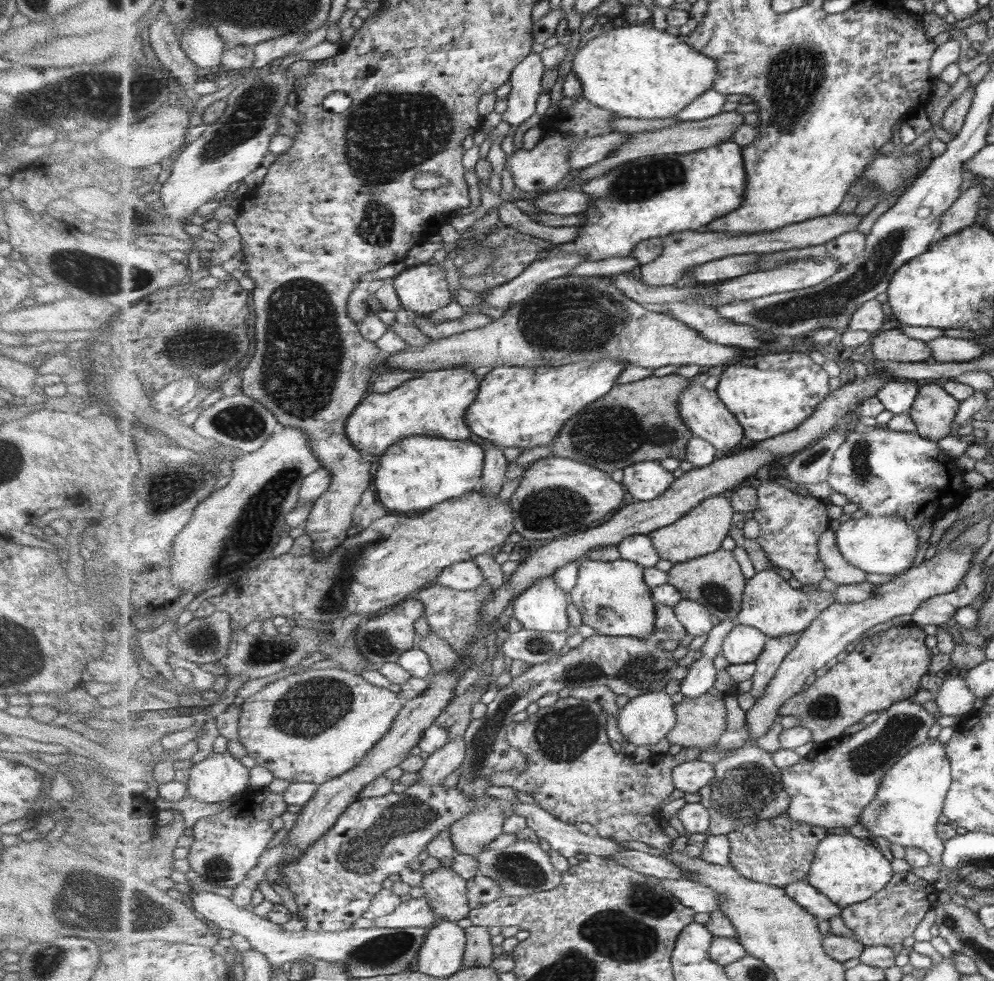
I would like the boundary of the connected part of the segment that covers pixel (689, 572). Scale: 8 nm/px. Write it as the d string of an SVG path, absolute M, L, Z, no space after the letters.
M721 548L713 554L701 556L689 562L677 563L668 574L670 577L668 584L673 584L681 592L683 599L704 604L703 606L707 606L711 615L720 621L733 618L735 626L741 624L739 612L742 612L744 591L748 580L741 572L741 564L735 560L733 552Z

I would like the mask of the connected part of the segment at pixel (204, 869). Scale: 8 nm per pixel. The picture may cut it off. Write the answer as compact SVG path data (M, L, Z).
M259 788L237 797L227 809L201 817L191 829L194 842L189 846L189 865L211 886L237 888L257 866L259 856L275 838L271 820L275 816L281 818L288 805L282 793L274 794L267 788Z

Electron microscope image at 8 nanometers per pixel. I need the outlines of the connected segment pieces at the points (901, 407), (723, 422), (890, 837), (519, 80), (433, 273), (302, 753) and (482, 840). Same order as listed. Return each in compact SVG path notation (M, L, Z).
M893 378L878 392L879 400L893 414L910 412L917 398L920 382Z
M694 381L681 394L678 400L679 412L684 423L694 432L695 436L704 438L714 444L720 453L727 454L742 448L741 440L746 438L743 425L720 399L716 389L709 390L700 382Z
M937 737L927 739L883 775L877 796L859 815L859 824L869 832L870 841L879 837L887 839L890 844L921 848L931 855L932 864L941 868L945 843L939 837L937 827L952 782L952 766L946 745Z
M531 53L512 73L508 81L512 92L509 94L508 109L502 114L502 120L513 128L538 114L538 104L543 94L541 78L545 69L539 53Z
M435 262L408 267L393 278L402 308L431 314L449 306L453 299L445 269Z
M339 668L310 669L297 673L297 675L287 675L283 679L275 681L265 686L259 692L244 700L241 705L241 712L238 719L238 740L241 741L248 750L248 756L255 760L259 766L264 766L271 770L277 778L294 782L312 782L318 785L325 784L328 780L333 780L338 776L349 772L366 758L367 753L391 730L395 719L398 718L405 702L399 694L395 694L389 688L377 688L371 682L367 682L362 675L358 675Z
M493 799L484 807L454 822L450 832L457 850L475 856L485 852L481 851L481 847L504 833L506 818L503 808L503 799Z

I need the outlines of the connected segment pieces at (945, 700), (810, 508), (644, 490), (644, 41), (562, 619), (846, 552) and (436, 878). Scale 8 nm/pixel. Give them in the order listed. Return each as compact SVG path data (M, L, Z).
M944 676L944 683L936 692L934 702L943 716L963 719L971 715L971 710L975 706L975 695L963 678Z
M767 481L758 486L758 507L750 515L759 522L761 529L756 540L771 564L776 567L787 568L795 579L803 585L818 585L827 576L825 563L819 560L819 541L821 535L829 528L830 521L825 505L826 500L815 498L813 494L803 496L774 481Z
M648 460L632 464L623 472L623 486L633 498L650 501L667 492L675 482L675 476L663 466L662 461Z
M649 22L643 25L622 23L617 29L608 26L574 55L572 68L583 84L584 96L589 102L615 112L618 117L634 119L676 118L699 96L712 90L717 77L717 61L713 57L697 51L679 35L656 30Z
M547 576L547 578L539 580L537 584L533 584L527 592L523 592L519 598L513 601L513 617L523 625L523 629L565 633L565 630L569 626L571 627L569 616L567 616L567 606L570 601L570 594L563 588L559 588L559 584L555 582L553 576Z
M864 516L840 523L836 530L837 547L845 560L869 574L894 575L907 572L919 551L919 534L901 516Z
M437 867L424 876L422 888L424 896L430 900L435 912L442 920L457 922L457 920L469 918L468 914L472 908L468 905L468 880L464 876L461 876L459 871L456 871L452 867Z

